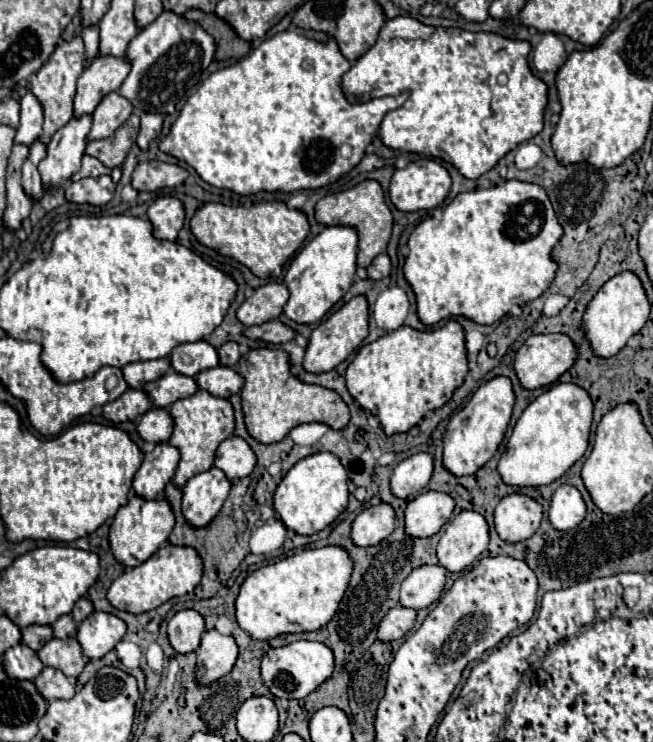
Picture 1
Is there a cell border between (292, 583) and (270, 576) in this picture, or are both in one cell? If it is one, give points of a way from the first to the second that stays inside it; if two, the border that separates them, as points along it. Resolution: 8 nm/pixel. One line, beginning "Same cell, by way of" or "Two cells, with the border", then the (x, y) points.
Same cell, by way of (281, 586)

